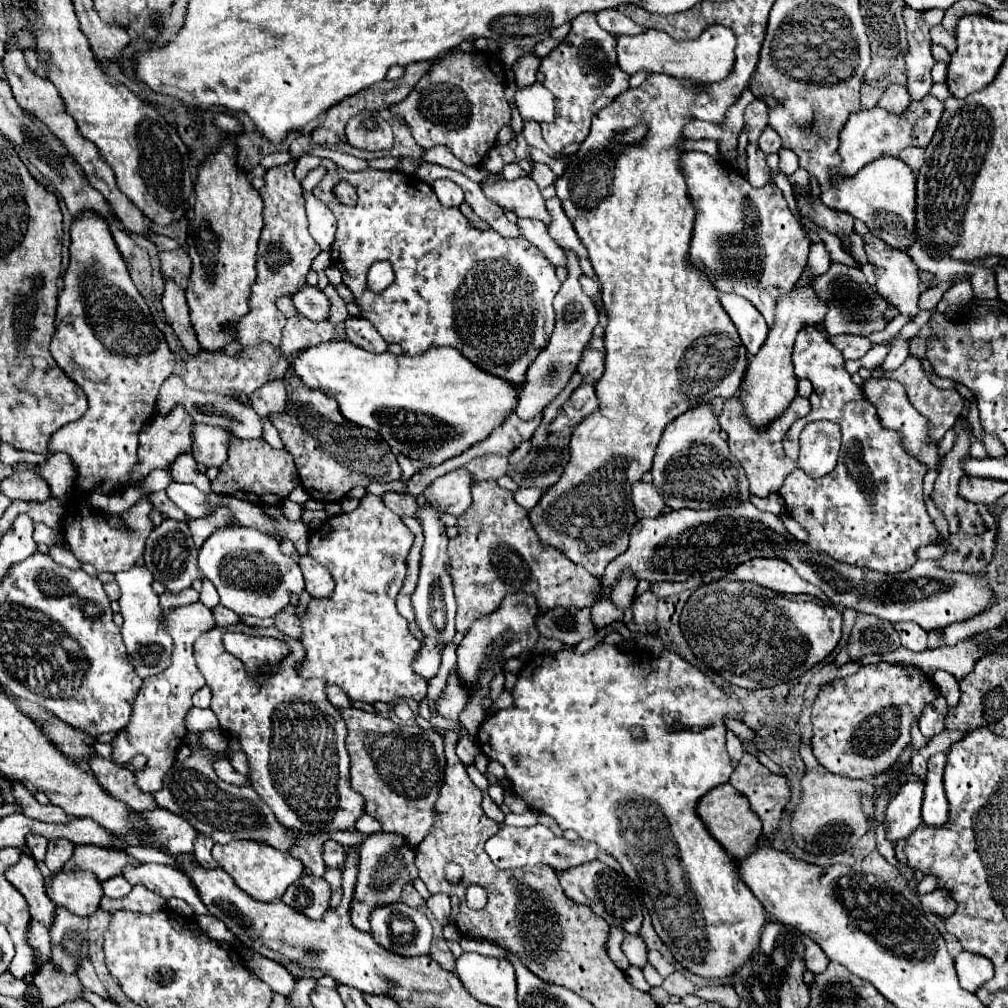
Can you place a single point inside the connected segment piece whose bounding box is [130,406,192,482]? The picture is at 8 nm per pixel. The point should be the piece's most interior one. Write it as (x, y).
(165, 437)

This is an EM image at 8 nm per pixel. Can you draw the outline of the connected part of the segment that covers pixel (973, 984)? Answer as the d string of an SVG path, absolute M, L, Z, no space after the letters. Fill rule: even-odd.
M960 952L956 956L956 972L960 986L968 992L976 992L984 982L994 976L994 964L984 956Z

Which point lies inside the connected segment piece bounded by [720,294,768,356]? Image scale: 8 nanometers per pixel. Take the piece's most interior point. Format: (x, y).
(753, 330)

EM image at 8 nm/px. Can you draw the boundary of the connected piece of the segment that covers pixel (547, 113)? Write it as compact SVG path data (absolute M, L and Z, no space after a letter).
M534 82L516 92L516 106L524 120L552 122L554 120L554 98L540 82Z

